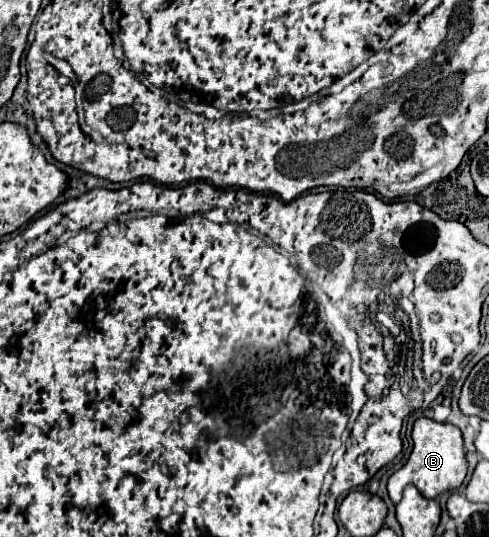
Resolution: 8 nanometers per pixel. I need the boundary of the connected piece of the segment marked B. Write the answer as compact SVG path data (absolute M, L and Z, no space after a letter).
M420 418L414 424L412 440L414 440L414 450L408 462L398 472L394 472L388 480L388 496L394 504L400 502L406 484L414 484L426 498L436 498L442 492L456 490L464 482L468 462L466 462L464 438L460 428L456 428L454 424L440 424L430 418Z

